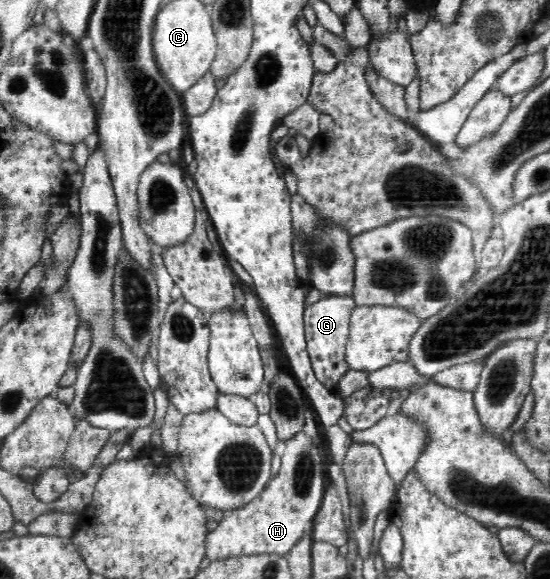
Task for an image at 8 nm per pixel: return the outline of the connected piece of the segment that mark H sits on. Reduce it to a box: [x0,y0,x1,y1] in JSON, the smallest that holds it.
[205,431,328,561]

